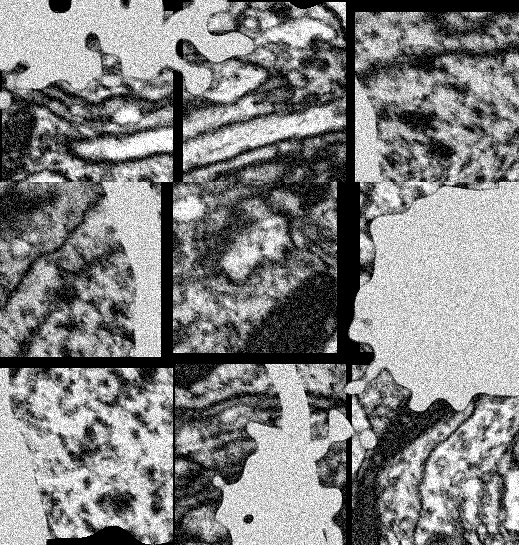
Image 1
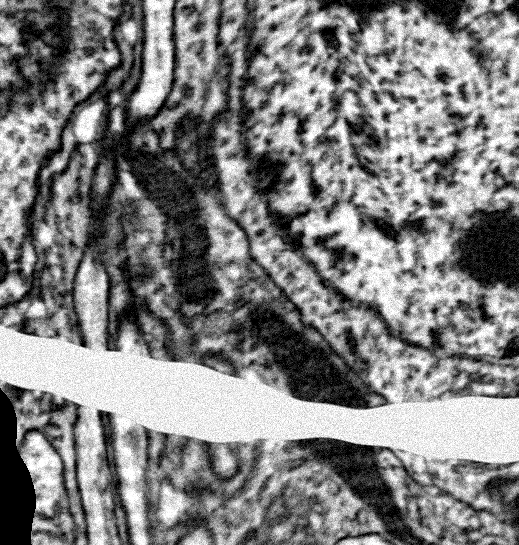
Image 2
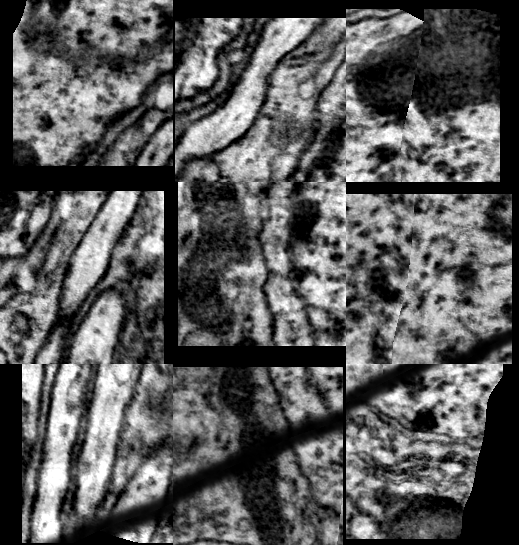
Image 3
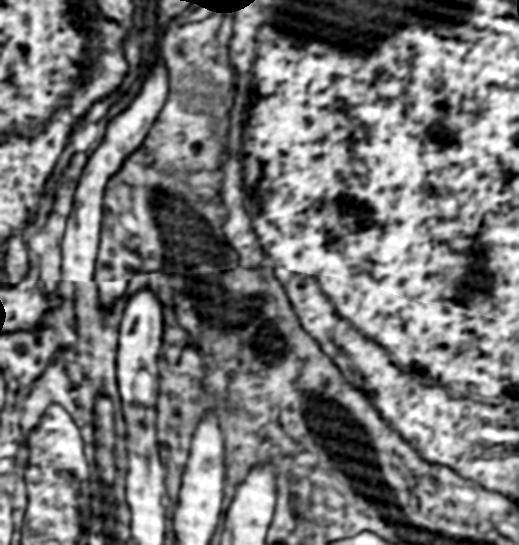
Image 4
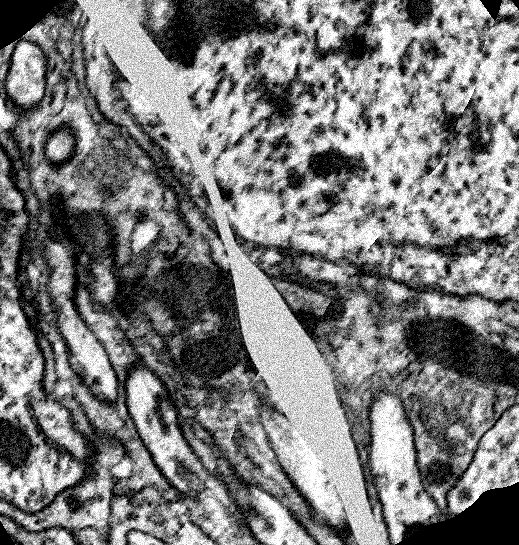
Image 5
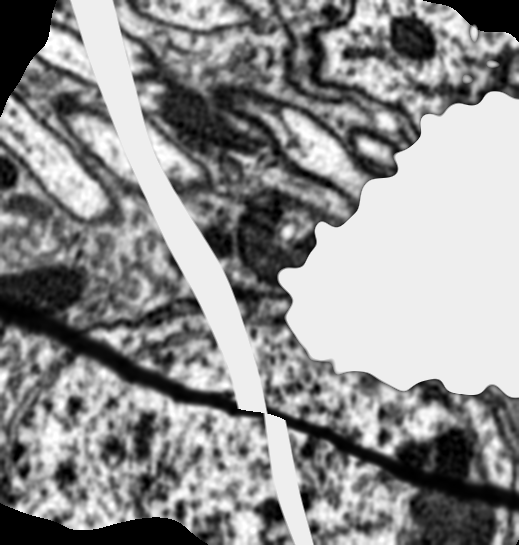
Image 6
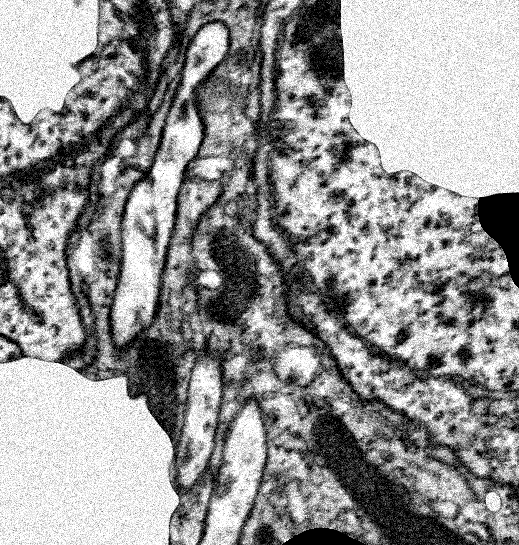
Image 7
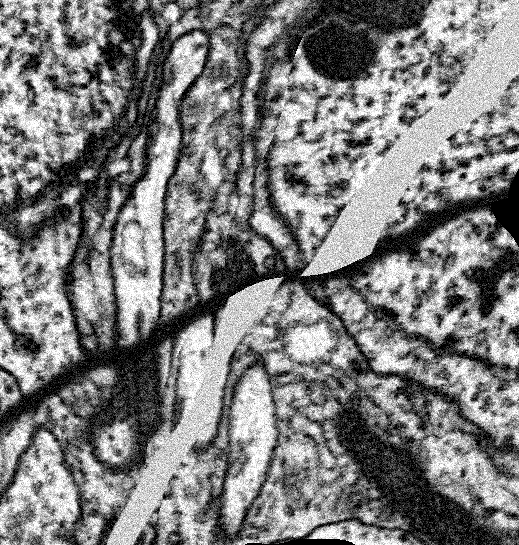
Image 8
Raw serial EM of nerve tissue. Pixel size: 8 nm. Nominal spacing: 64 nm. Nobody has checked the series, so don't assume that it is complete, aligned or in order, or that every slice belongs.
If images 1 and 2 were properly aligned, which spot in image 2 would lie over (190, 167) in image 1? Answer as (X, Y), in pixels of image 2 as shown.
(112, 522)

